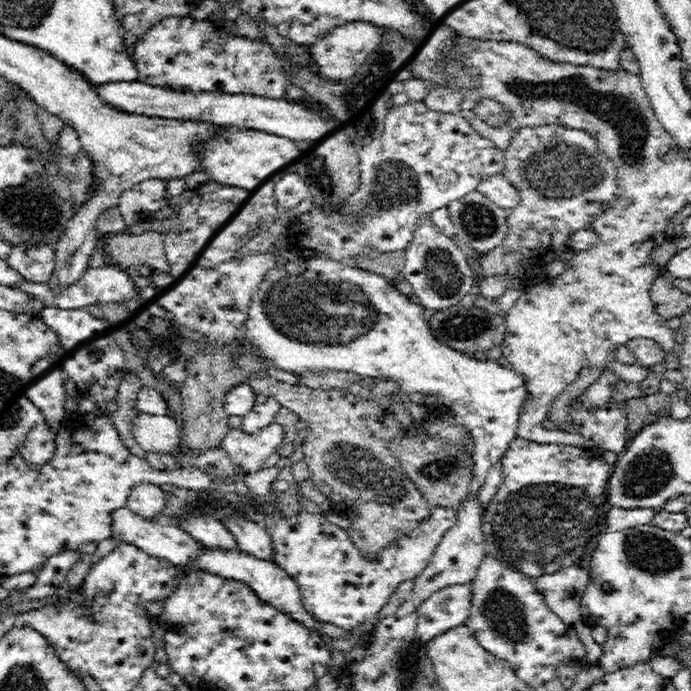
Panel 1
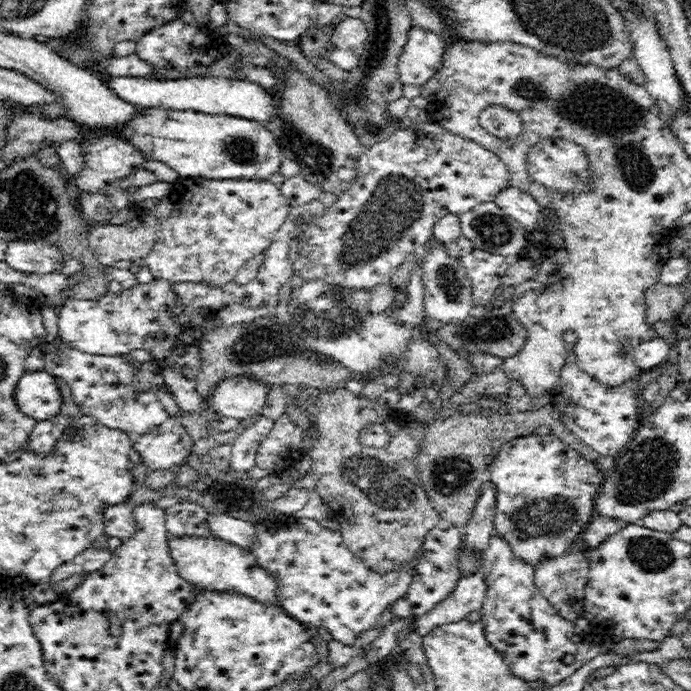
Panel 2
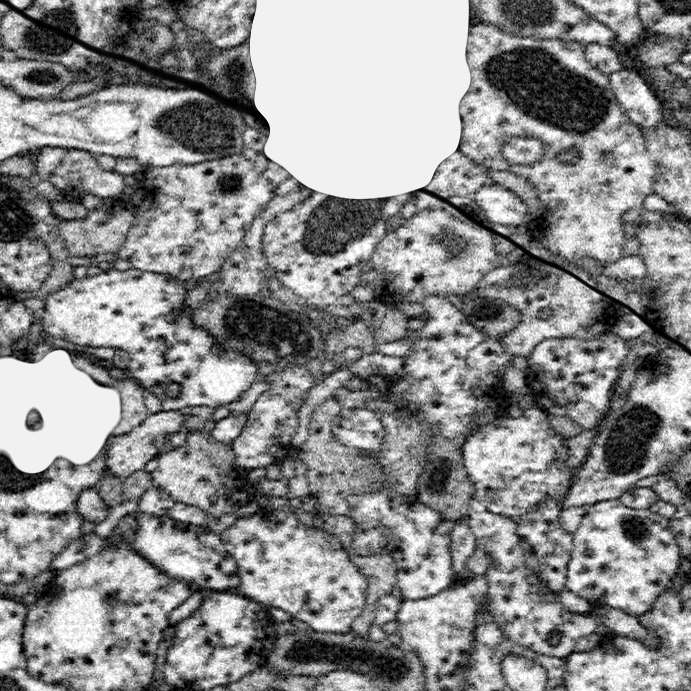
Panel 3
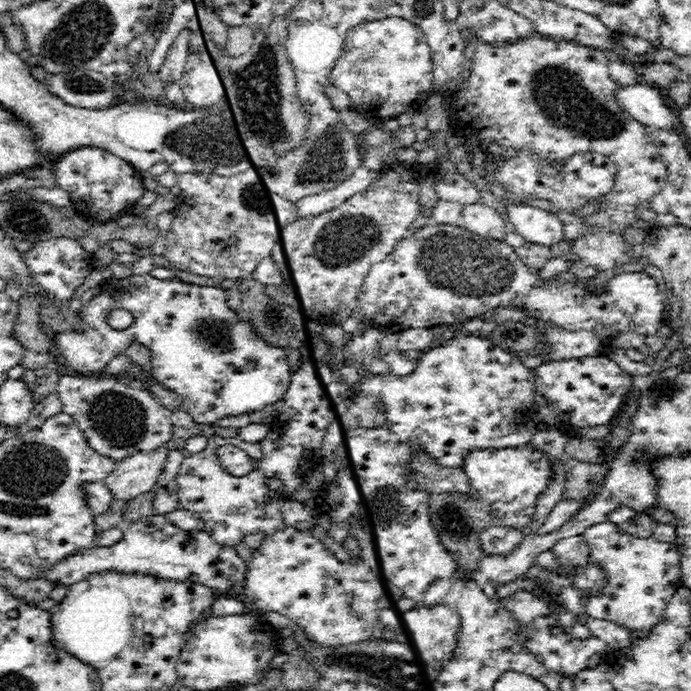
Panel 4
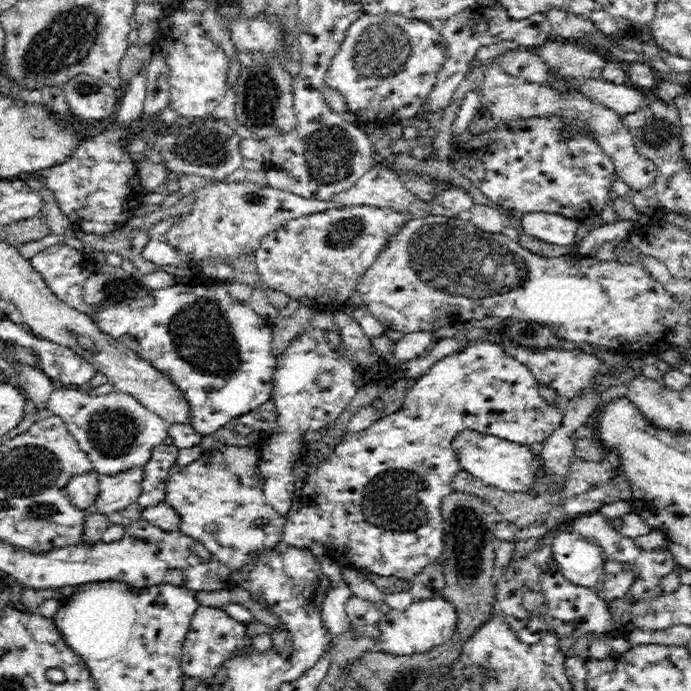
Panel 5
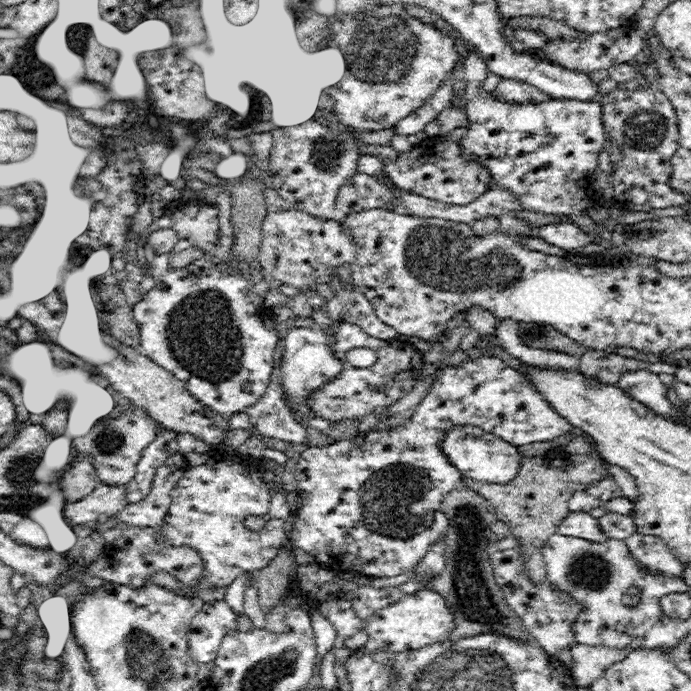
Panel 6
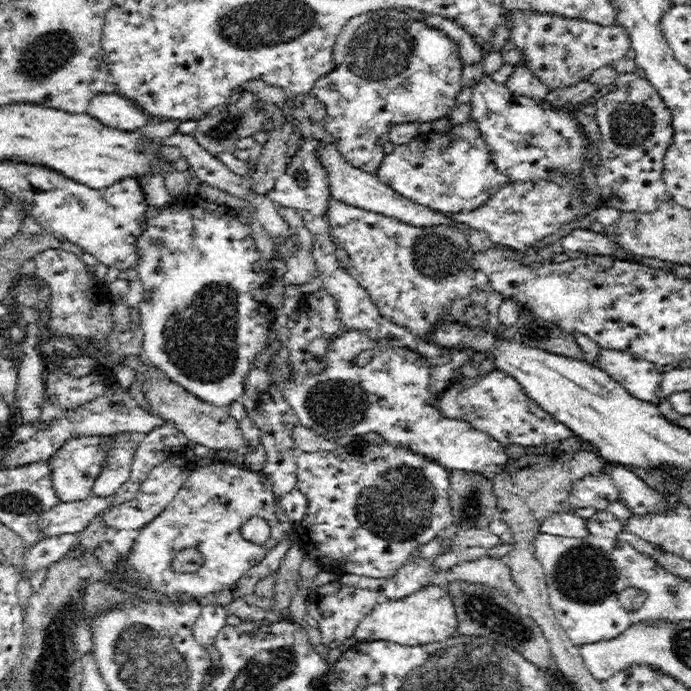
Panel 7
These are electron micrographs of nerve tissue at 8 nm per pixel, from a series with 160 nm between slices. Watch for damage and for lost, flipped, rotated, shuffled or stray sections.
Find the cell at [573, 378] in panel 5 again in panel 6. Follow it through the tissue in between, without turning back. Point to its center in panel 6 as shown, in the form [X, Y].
[507, 330]

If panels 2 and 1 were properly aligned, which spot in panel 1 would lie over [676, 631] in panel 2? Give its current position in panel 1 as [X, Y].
[675, 630]

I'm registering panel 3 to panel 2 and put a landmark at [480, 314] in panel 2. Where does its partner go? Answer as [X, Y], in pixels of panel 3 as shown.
[460, 295]

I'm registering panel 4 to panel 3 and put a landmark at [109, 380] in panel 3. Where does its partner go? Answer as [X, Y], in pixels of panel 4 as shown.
[133, 386]

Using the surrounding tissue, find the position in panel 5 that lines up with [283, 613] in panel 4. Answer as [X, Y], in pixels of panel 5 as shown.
[277, 615]

